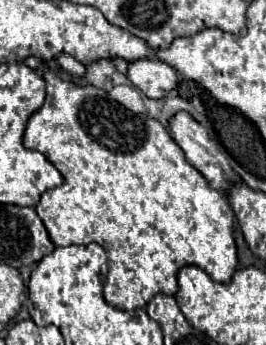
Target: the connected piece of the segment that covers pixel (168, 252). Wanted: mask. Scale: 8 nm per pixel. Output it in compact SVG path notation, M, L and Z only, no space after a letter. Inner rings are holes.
M42 67L42 77L46 81L46 99L44 99L44 105L34 111L26 123L26 131L24 131L24 147L28 149L34 149L34 151L40 151L64 177L64 183L56 189L50 189L42 195L40 203L36 205L36 213L38 217L42 219L42 223L46 225L48 229L48 235L50 239L54 241L54 245L60 245L60 247L66 247L66 245L86 245L90 241L94 243L100 243L104 245L108 257L110 257L110 271L108 271L108 279L104 283L104 299L108 305L116 307L116 309L124 309L124 311L134 311L134 309L142 309L146 307L146 303L158 295L158 293L164 293L164 295L174 295L178 291L178 281L176 281L176 275L182 267L186 265L196 265L200 267L202 271L206 271L214 281L218 283L230 283L236 267L238 267L238 255L236 255L236 243L234 243L234 235L232 235L232 227L234 227L234 211L228 203L226 197L222 197L222 193L218 193L216 189L212 189L208 185L208 181L202 177L202 173L198 169L194 169L186 157L184 157L184 151L176 145L176 141L172 139L172 135L168 133L168 129L148 117L148 115L138 115L138 113L132 113L128 111L124 105L120 105L118 101L110 99L106 91L94 87L94 85L74 85L74 81L64 81L56 75L56 71L48 69L48 67Z

